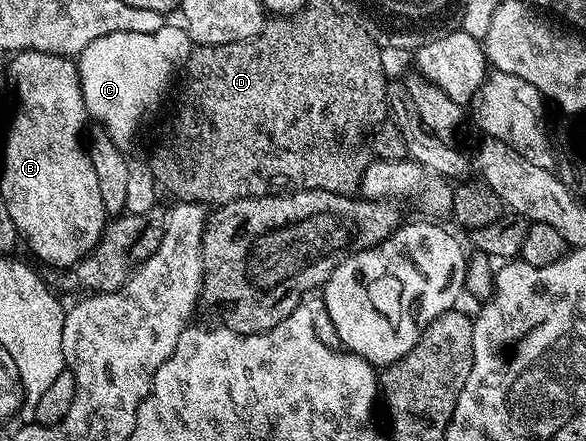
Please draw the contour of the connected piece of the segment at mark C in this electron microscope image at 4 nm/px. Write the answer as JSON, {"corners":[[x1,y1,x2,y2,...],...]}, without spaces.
{"corners":[[163,23,160,31,137,33,113,33,98,37,88,43,76,57,76,84,82,94,82,101,86,104,86,112,91,118,95,117,103,125,105,136,112,138,123,151,129,150,129,145,134,141,134,132,138,129,138,120,146,109,149,101,158,101,170,76,179,72,180,66,190,56,192,42,185,28,178,29,170,23]]}

